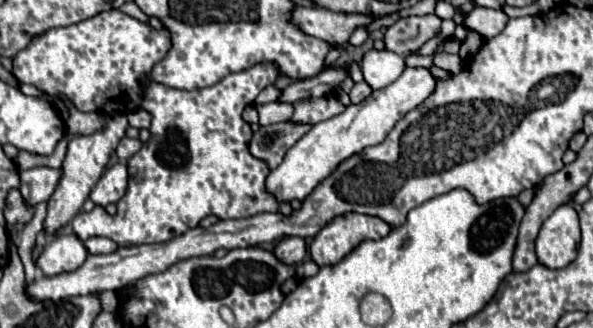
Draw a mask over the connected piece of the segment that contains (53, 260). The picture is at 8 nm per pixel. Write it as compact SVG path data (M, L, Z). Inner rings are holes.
M68 230L46 244L42 256L38 258L38 266L46 276L56 276L62 272L74 272L84 264L86 256L88 250L84 242Z

